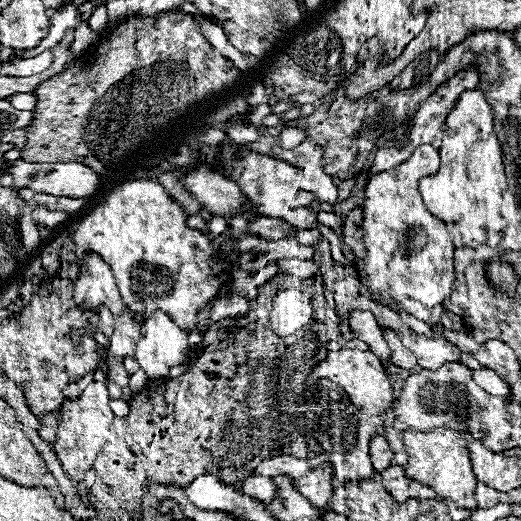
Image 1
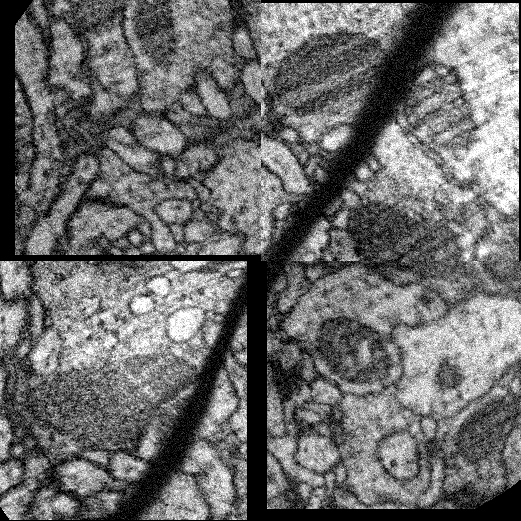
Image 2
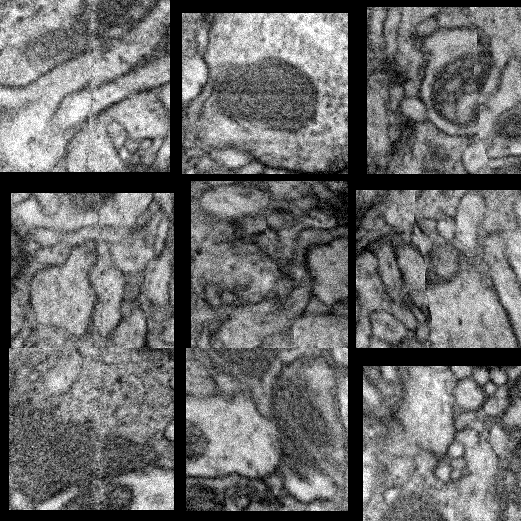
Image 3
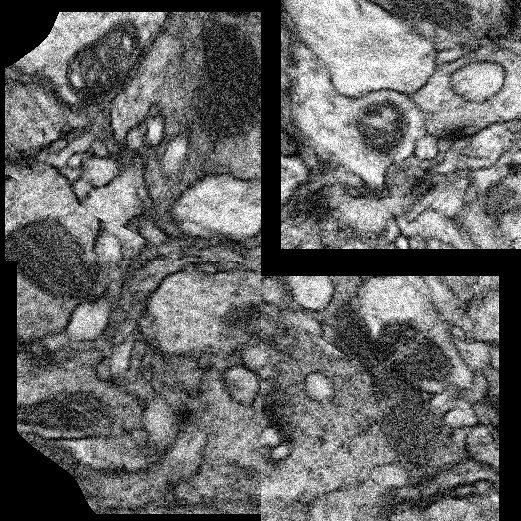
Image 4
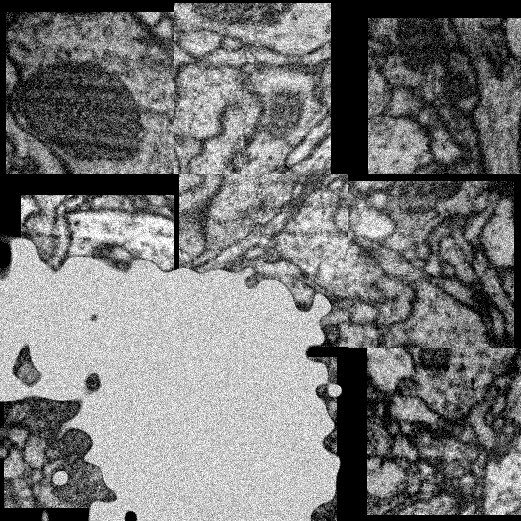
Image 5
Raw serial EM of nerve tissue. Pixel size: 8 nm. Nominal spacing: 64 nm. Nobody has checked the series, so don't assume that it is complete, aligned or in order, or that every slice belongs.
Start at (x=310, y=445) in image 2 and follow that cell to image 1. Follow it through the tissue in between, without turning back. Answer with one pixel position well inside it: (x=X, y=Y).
(x=497, y=355)

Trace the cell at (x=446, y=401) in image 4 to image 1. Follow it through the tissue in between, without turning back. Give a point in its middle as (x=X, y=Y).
(x=276, y=465)

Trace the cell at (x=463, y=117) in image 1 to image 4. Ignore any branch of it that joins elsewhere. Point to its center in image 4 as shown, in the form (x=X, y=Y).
(x=370, y=52)

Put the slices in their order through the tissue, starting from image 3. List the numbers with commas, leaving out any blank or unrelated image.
3, 2, 4, 5, 1

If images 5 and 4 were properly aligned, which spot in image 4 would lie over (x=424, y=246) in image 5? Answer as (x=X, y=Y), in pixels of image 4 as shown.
(x=139, y=378)

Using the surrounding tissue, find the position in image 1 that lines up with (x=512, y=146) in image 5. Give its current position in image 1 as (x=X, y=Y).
(x=469, y=2)

